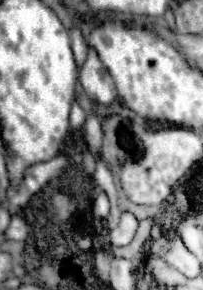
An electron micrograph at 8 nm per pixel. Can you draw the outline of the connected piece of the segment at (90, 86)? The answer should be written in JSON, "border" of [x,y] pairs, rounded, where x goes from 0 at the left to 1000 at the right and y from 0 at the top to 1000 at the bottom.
{"border":[[[438,169],[429,210],[399,231],[389,279],[458,362],[547,362],[576,341],[557,272],[458,169]]]}

